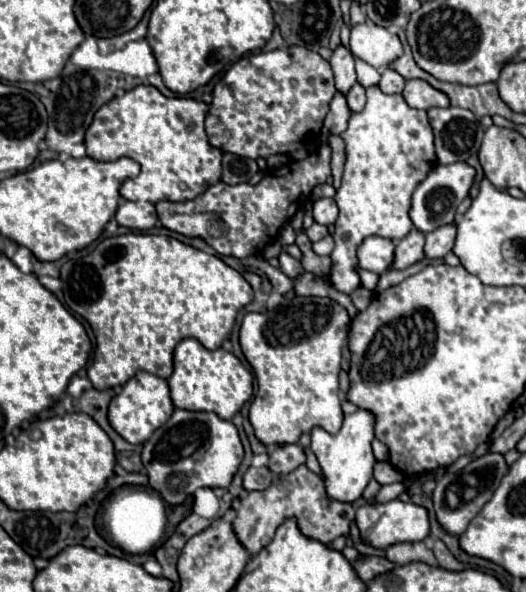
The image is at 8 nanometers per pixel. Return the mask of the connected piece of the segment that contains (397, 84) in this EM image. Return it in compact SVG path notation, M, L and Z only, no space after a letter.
M387 67L387 69L381 73L379 89L381 89L383 93L389 93L389 95L401 93L403 87L405 87L405 79L403 79L395 69L389 69L389 67Z

